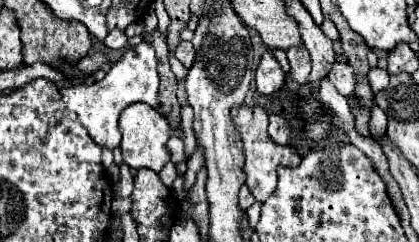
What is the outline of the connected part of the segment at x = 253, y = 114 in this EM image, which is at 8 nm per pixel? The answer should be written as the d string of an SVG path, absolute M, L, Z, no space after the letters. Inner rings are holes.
M235 106L233 108L233 122L237 124L237 130L241 134L243 146L245 146L245 166L243 172L247 176L247 186L251 190L251 194L255 196L255 200L265 202L269 198L269 194L277 188L277 166L297 166L301 162L301 156L297 152L297 148L293 146L281 146L275 144L269 134L267 134L267 126L269 126L269 116L267 110L263 106Z

